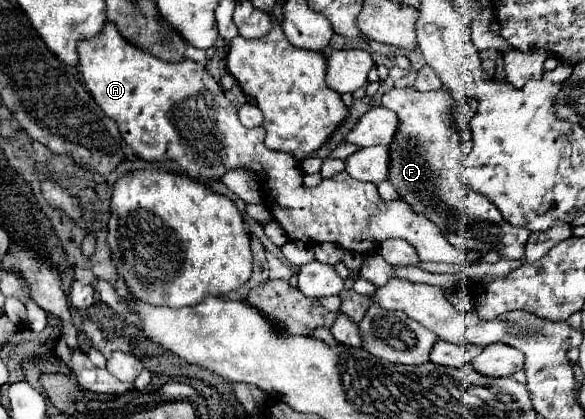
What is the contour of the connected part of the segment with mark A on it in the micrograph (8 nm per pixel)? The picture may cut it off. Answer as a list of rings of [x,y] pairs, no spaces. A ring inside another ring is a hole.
[[[109,20],[99,36],[81,40],[77,52],[79,70],[91,96],[101,110],[115,120],[121,138],[141,158],[177,160],[183,172],[195,178],[219,178],[237,166],[253,170],[265,180],[265,202],[275,220],[283,226],[287,238],[305,244],[333,242],[359,254],[375,252],[387,238],[403,238],[417,250],[421,262],[469,262],[467,250],[451,246],[435,224],[411,212],[403,200],[379,200],[377,188],[371,182],[359,182],[347,176],[347,172],[339,172],[333,178],[325,178],[315,188],[303,186],[299,162],[287,152],[265,148],[265,128],[245,128],[221,86],[195,60],[159,60],[151,56],[151,52],[123,40],[119,28]]]

